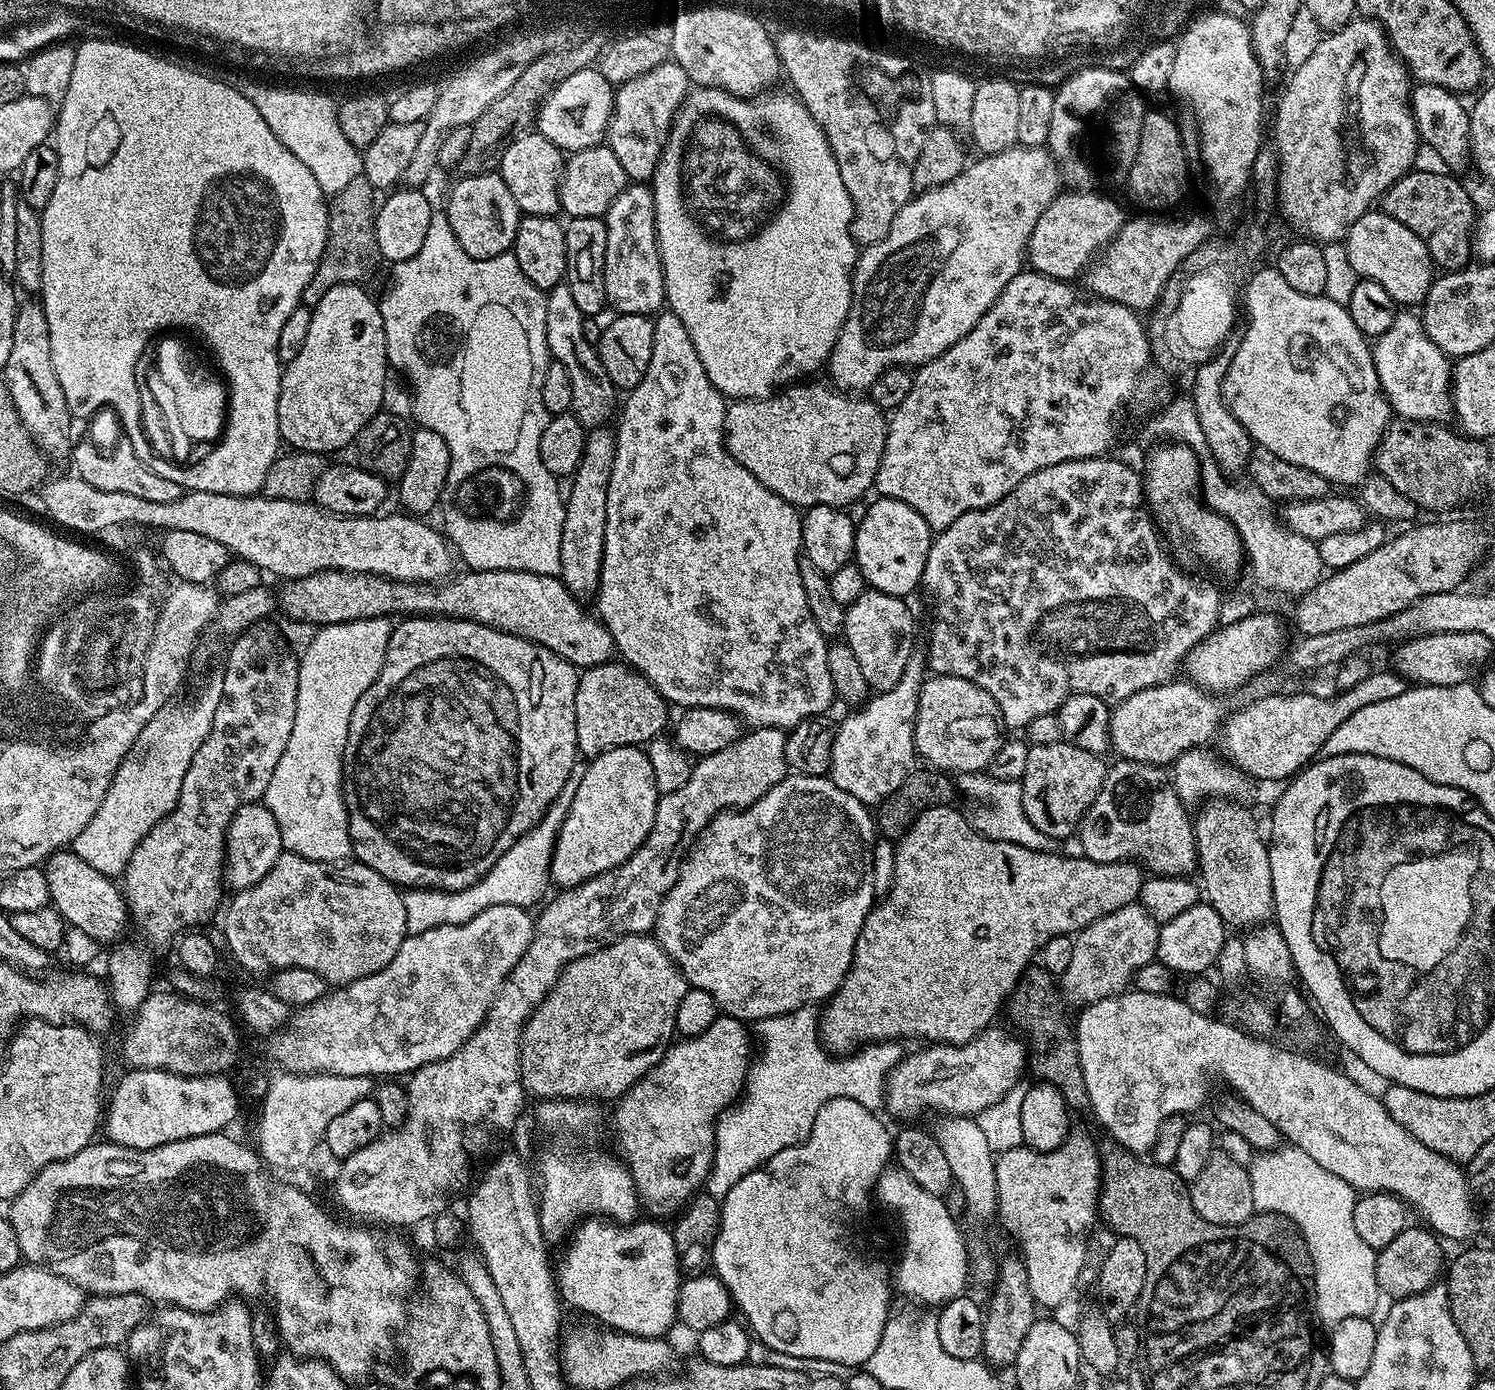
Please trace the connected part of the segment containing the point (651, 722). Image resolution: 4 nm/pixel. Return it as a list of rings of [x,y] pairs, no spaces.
[[[609,662],[607,664],[599,664],[593,668],[583,669],[579,673],[576,682],[576,693],[574,694],[574,726],[576,727],[576,746],[579,755],[584,758],[591,758],[593,756],[601,756],[606,750],[614,750],[615,748],[635,748],[637,746],[647,745],[648,741],[656,739],[665,731],[664,727],[669,727],[670,716],[668,720],[668,711],[670,711],[670,705],[667,700],[661,696],[659,690],[657,690],[651,682],[649,682],[641,672],[636,671],[635,668],[629,668],[627,664],[623,662]]]

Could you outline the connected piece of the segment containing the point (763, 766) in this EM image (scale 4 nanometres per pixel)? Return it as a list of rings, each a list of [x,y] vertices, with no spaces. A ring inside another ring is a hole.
[[[757,728],[745,731],[738,738],[738,742],[730,742],[726,750],[718,750],[709,756],[699,757],[693,763],[690,779],[678,790],[663,793],[657,799],[654,826],[646,842],[642,842],[642,846],[634,850],[629,860],[622,862],[617,868],[611,868],[608,872],[584,880],[576,888],[557,891],[557,896],[552,901],[549,899],[539,909],[541,912],[540,916],[538,914],[535,917],[533,940],[529,942],[529,948],[522,954],[521,960],[508,976],[508,996],[524,1000],[524,1008],[528,1008],[528,1004],[537,1008],[548,997],[549,990],[556,985],[558,978],[564,973],[564,967],[570,962],[590,954],[596,948],[605,948],[623,936],[651,933],[655,929],[656,919],[666,894],[672,889],[674,882],[678,882],[684,861],[687,860],[689,852],[709,822],[720,812],[748,807],[758,798],[762,798],[762,794],[778,786],[778,782],[782,782],[789,772],[786,762],[786,732],[783,728]]]

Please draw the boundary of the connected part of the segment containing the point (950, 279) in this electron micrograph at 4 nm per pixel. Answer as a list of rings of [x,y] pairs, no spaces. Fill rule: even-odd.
[[[1017,146],[1015,148],[1007,148],[1004,152],[999,152],[993,156],[981,155],[976,159],[980,160],[974,161],[973,164],[971,161],[964,171],[958,174],[958,178],[954,178],[937,188],[930,188],[913,195],[908,204],[902,206],[898,218],[894,218],[886,238],[882,238],[882,242],[877,244],[867,245],[859,253],[856,261],[856,270],[852,273],[852,305],[850,306],[850,314],[838,334],[834,350],[828,355],[828,363],[826,365],[826,372],[832,375],[830,377],[831,383],[837,389],[868,390],[871,389],[872,383],[887,368],[919,366],[926,363],[927,360],[938,358],[946,349],[954,346],[954,342],[958,342],[966,334],[970,334],[970,330],[974,330],[974,326],[978,326],[982,314],[986,314],[986,310],[990,310],[990,306],[994,306],[994,302],[1000,297],[1002,290],[1006,290],[1006,282],[1010,282],[1010,278],[1014,278],[1025,267],[1030,234],[1034,230],[1038,218],[1042,218],[1042,214],[1050,206],[1050,202],[1061,191],[1061,169],[1058,167],[1057,161],[1053,160],[1051,152],[1044,146],[1039,148]]]

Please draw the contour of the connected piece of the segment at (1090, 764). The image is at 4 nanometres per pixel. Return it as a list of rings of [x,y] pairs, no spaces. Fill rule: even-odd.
[[[1061,742],[1054,746],[1031,746],[1026,758],[1026,774],[1021,778],[1022,786],[1022,810],[1026,810],[1026,818],[1042,830],[1042,834],[1048,836],[1049,841],[1064,840],[1067,836],[1077,835],[1080,821],[1090,810],[1094,798],[1102,790],[1102,782],[1106,771],[1105,761],[1092,752],[1082,750],[1078,746]]]

